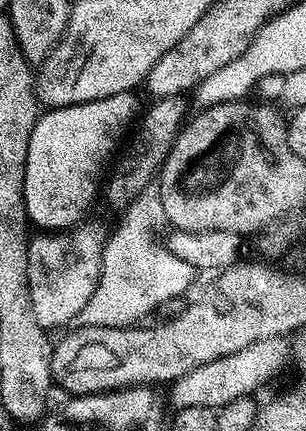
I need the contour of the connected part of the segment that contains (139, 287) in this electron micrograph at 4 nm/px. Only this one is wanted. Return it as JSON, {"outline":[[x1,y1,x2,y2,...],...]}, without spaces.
{"outline":[[152,181,143,188,121,213,121,220,101,249,99,280,90,300,78,315,71,318,69,329,96,327,100,322,132,322,158,306,182,295,190,286,195,269,172,254,163,245,156,246,152,230,165,223,165,209,159,183]]}

